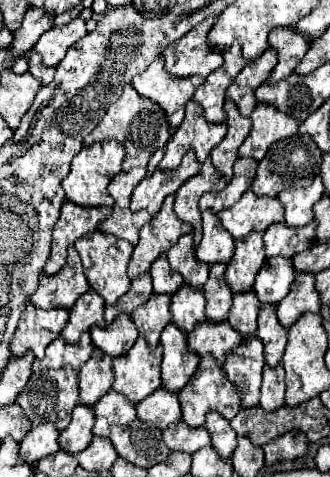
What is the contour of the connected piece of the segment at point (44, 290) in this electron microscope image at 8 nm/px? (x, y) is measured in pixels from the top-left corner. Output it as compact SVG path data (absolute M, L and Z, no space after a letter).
M69 246L67 264L55 274L39 274L39 288L31 294L31 302L37 308L65 308L69 310L75 300L89 290L89 282L83 274L81 258L75 246Z

